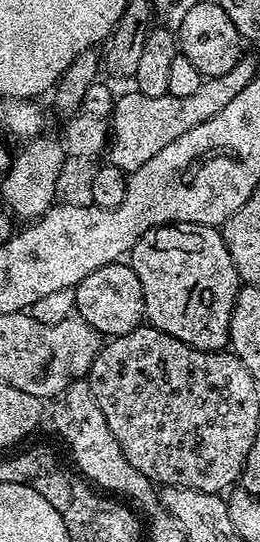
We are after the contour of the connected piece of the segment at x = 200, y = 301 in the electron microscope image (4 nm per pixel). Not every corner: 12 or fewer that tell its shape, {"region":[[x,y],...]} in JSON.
{"region":[[155,227],[131,264],[152,328],[229,345],[239,278],[220,228]]}

